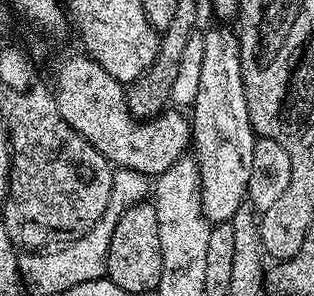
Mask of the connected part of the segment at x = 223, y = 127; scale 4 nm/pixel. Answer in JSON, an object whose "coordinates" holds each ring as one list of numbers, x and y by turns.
{"coordinates":[[220,24,217,30,203,31,202,76,198,83,198,96,190,107,191,145,194,147,194,157,200,169,200,211,212,224,231,222,234,212,238,212,238,208,245,205,254,144,258,137,252,128,250,112,246,104,240,63,240,40,235,29,227,30,224,26,227,25]]}

